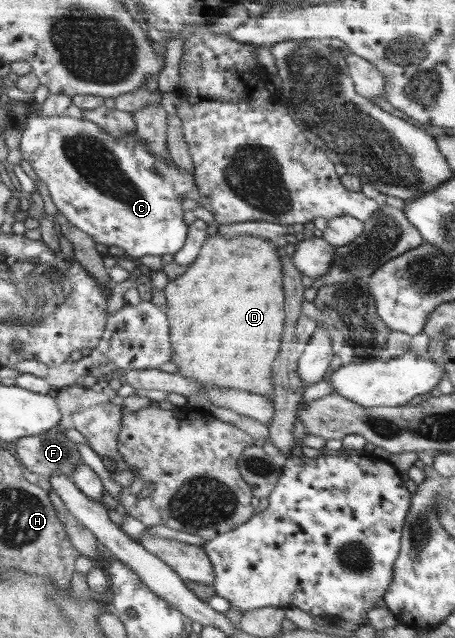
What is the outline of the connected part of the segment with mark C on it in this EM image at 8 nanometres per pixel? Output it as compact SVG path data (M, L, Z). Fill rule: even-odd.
M34 114L21 126L24 128L21 150L25 160L33 165L37 176L46 184L61 214L70 218L70 222L84 230L94 242L118 246L126 252L125 258L135 261L146 254L173 255L181 250L188 232L188 226L184 224L182 196L192 190L195 180L171 157L156 157L146 147L146 141L136 134L114 137L97 123L68 114L52 118Z

